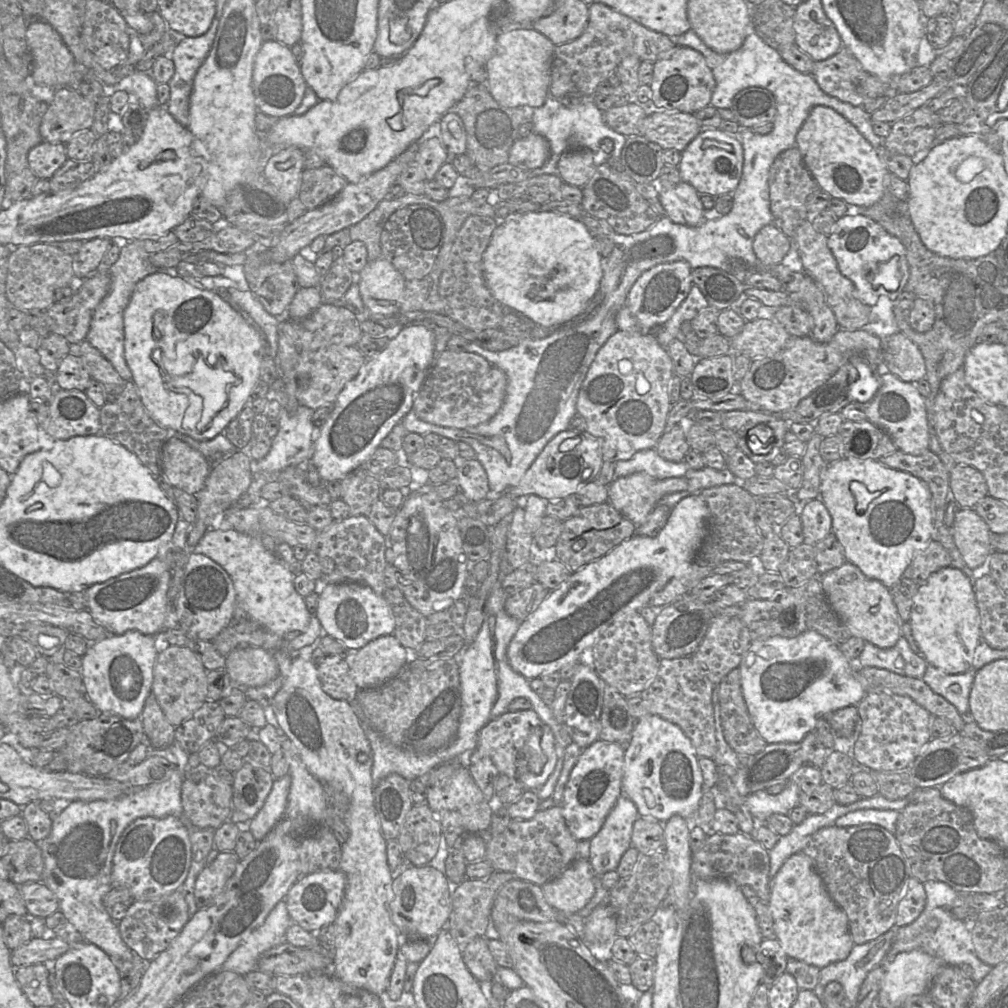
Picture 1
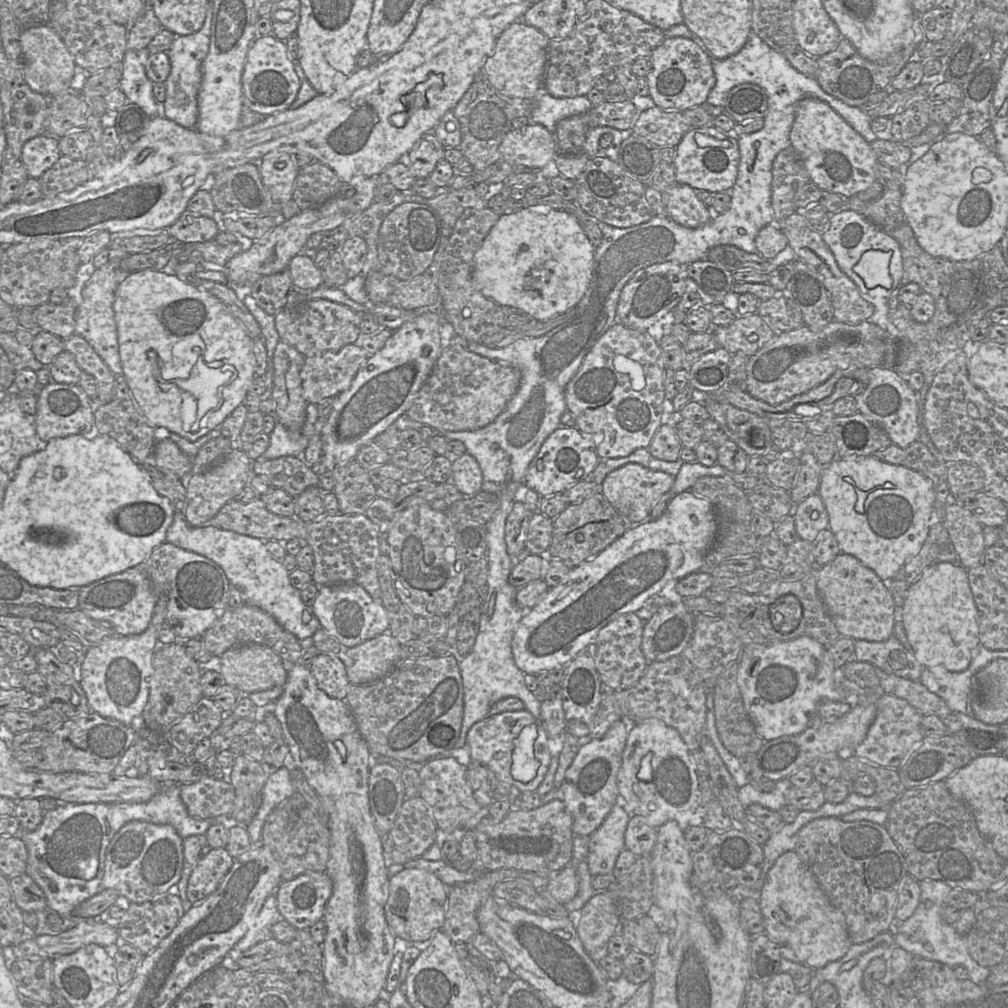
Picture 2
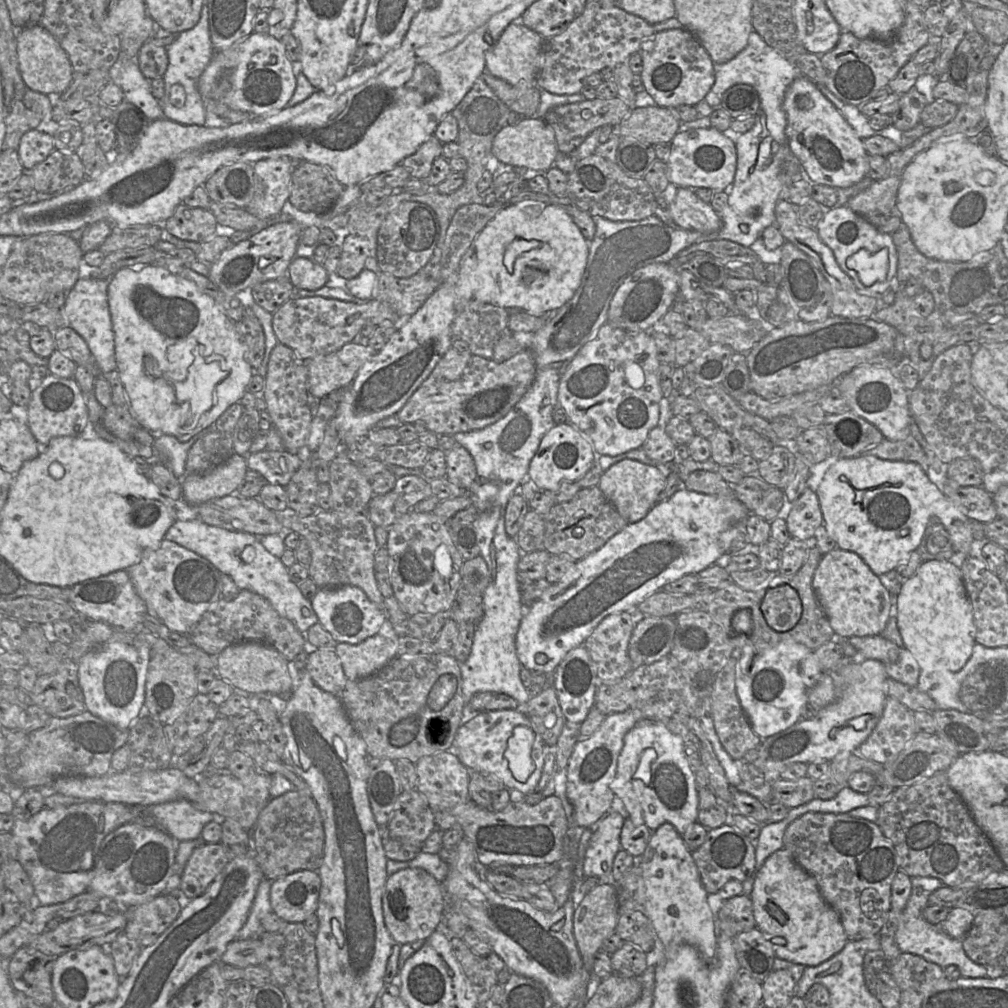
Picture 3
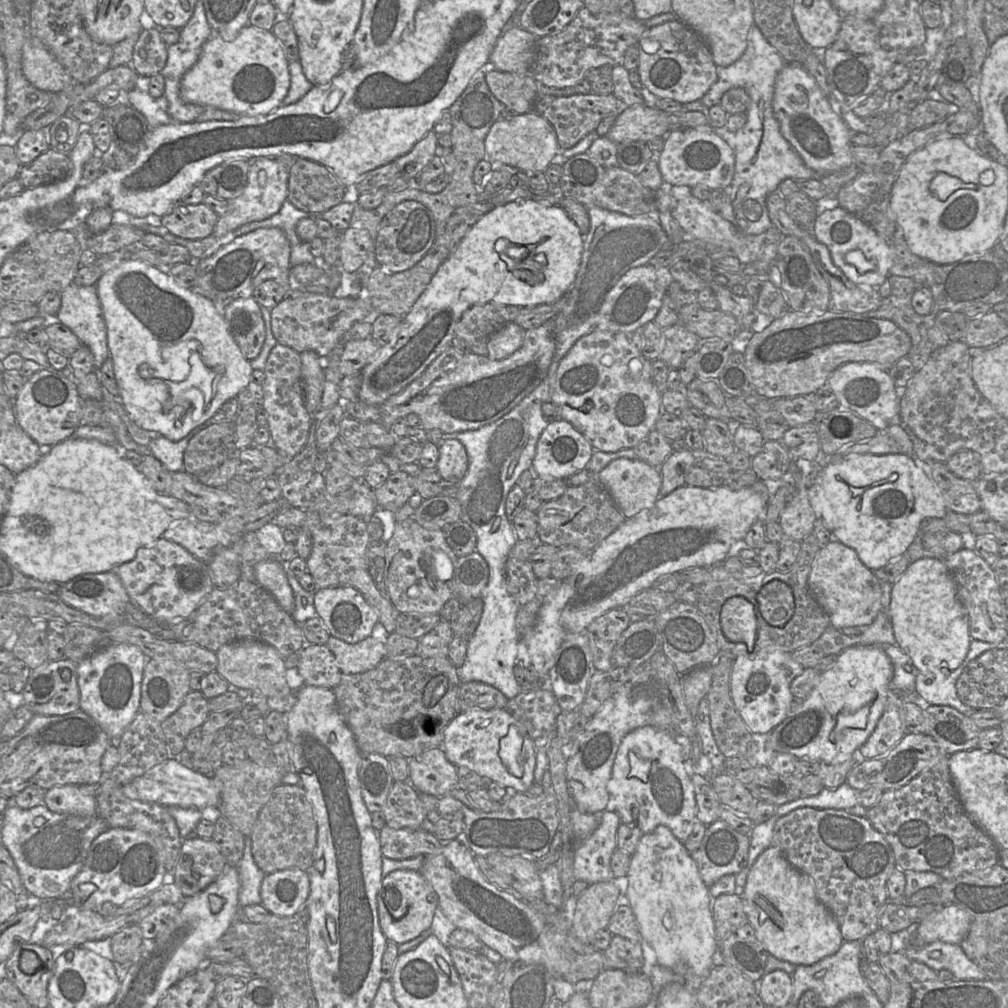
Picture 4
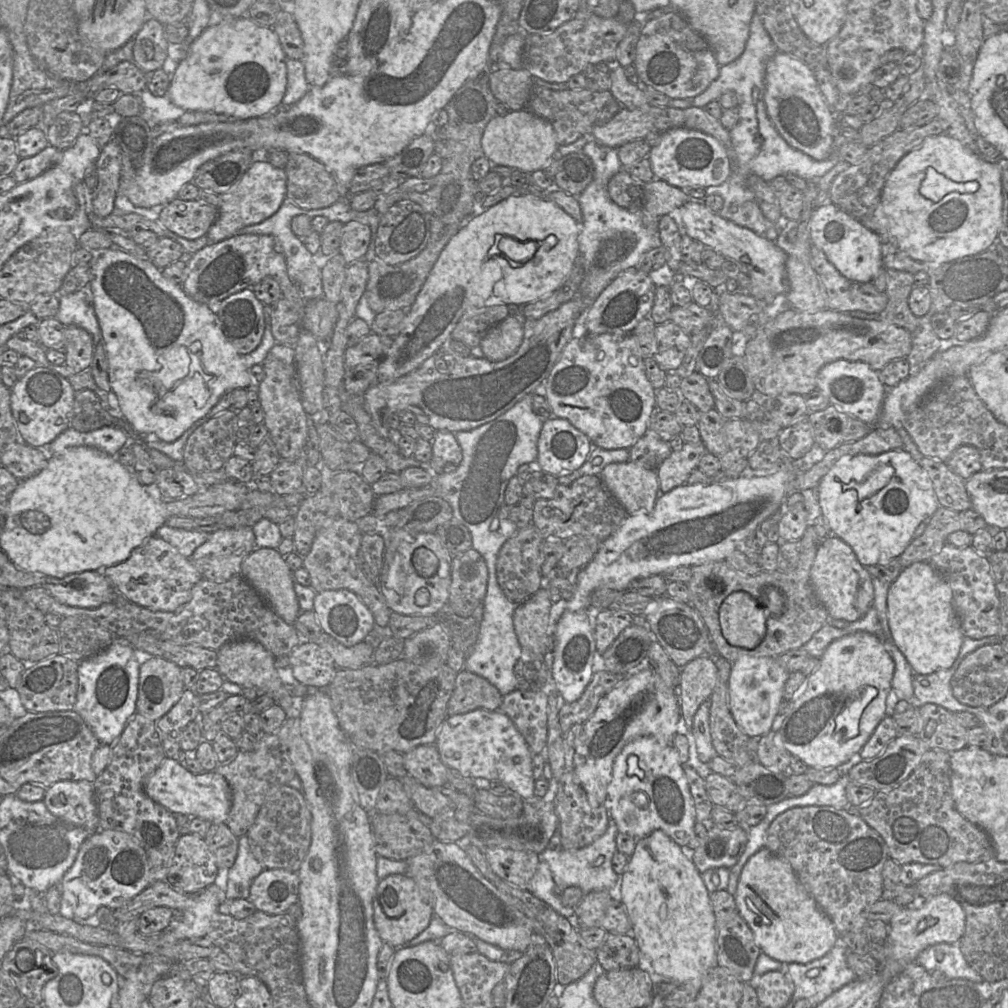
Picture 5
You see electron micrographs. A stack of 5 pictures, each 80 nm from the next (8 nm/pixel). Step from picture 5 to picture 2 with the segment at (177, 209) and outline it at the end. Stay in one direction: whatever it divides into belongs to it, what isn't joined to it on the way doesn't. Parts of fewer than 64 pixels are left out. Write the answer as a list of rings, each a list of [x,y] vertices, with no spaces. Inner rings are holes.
[[[185,210],[178,219],[167,228],[174,240],[183,243],[199,243],[214,240],[219,230],[215,219],[195,216]]]

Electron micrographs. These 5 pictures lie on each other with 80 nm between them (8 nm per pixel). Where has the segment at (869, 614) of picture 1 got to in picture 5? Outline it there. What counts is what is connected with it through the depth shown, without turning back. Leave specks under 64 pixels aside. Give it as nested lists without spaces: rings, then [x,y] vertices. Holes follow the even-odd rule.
[[[837,536],[820,543],[810,570],[810,583],[816,598],[831,619],[854,622],[862,618],[872,606],[872,576],[858,561],[852,548]]]

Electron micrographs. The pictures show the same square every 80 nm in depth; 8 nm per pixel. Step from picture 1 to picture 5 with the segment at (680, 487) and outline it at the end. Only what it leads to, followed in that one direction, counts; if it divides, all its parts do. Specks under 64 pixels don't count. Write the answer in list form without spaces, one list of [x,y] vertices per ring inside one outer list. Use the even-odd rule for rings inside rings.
[[[629,460],[606,465],[599,476],[627,515],[652,510],[659,498],[656,469]]]

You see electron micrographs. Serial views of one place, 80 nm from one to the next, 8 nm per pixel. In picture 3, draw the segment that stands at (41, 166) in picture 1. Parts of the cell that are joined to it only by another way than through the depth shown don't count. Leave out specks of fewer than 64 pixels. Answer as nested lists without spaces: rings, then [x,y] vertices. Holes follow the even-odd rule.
[[[50,127],[31,129],[24,133],[17,148],[25,171],[44,161],[55,149]]]

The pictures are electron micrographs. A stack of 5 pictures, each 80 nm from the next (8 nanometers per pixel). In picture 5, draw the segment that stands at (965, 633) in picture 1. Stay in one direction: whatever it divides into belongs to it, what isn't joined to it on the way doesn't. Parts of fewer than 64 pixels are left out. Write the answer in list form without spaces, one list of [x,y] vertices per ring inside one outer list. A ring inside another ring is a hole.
[[[930,562],[911,564],[904,568],[890,584],[887,596],[887,618],[893,643],[905,656],[913,671],[929,675],[953,665],[959,655],[964,635],[955,613],[951,588]]]

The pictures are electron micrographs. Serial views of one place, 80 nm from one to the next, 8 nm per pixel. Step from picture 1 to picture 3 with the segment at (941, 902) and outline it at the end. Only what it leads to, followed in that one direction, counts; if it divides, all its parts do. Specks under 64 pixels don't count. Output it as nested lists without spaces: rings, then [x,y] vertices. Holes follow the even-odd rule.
[[[911,877],[912,889],[905,908],[899,917],[899,924],[894,934],[894,940],[901,952],[919,955],[927,961],[936,963],[942,968],[955,965],[961,976],[970,978],[983,978],[987,976],[987,968],[984,965],[972,961],[964,951],[962,939],[957,939],[945,933],[939,925],[931,924],[922,915],[924,908],[929,905],[928,898],[936,889],[944,884],[934,877]]]

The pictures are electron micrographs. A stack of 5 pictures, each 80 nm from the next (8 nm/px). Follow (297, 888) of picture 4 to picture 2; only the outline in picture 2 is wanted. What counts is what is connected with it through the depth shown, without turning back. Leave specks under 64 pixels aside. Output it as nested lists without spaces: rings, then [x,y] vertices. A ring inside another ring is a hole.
[[[311,871],[282,881],[274,892],[282,919],[297,929],[309,929],[323,919],[333,884],[322,871]]]

